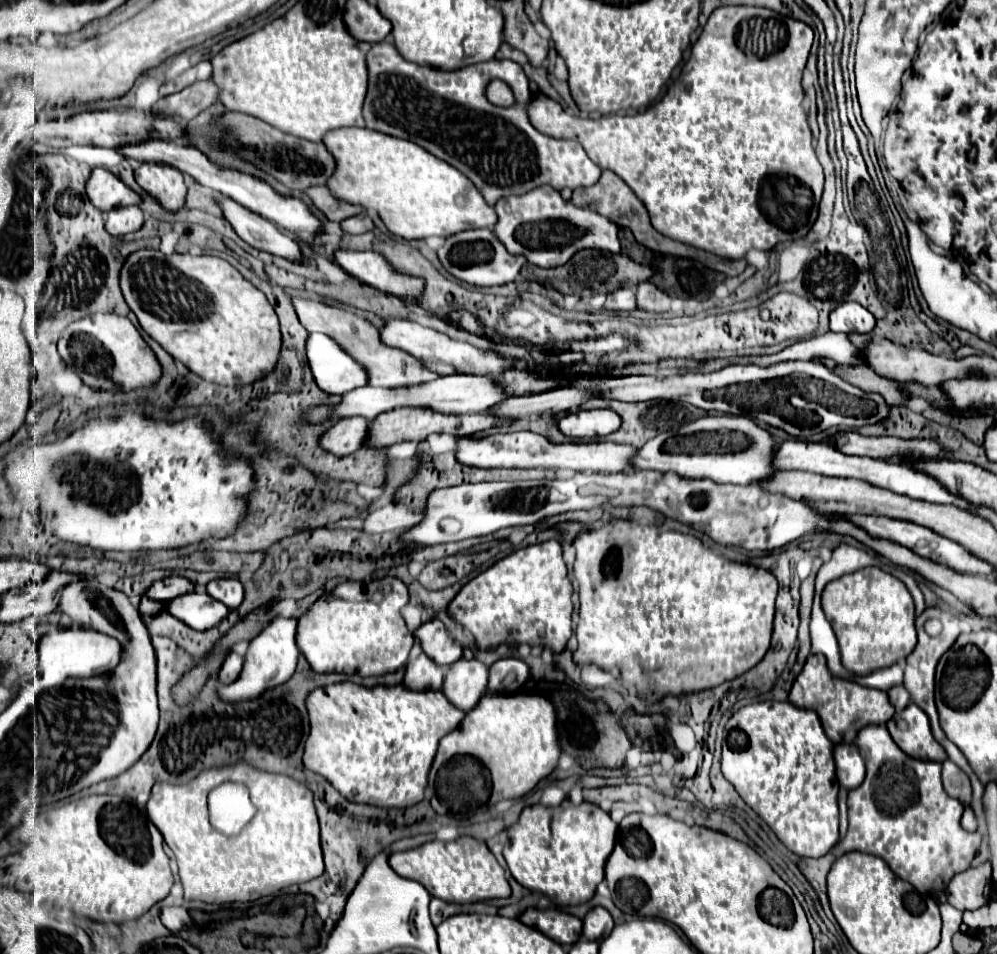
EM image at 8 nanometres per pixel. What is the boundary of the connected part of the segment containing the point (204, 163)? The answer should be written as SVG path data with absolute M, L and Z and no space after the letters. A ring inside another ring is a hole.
M143 141L139 145L125 145L121 149L117 149L121 155L137 159L137 161L155 161L155 163L169 163L173 167L177 167L183 173L189 173L195 181L199 181L205 187L211 187L227 197L231 197L233 201L241 203L243 207L259 213L261 217L269 219L271 223L275 223L279 229L295 235L297 239L301 239L303 243L307 243L307 239L311 237L319 237L323 233L323 223L309 211L309 207L297 199L297 197L285 197L279 191L275 191L269 183L265 183L261 177L249 175L245 171L237 171L231 167L221 167L215 161L211 161L205 153L201 153L199 149L187 145L177 145L171 141Z

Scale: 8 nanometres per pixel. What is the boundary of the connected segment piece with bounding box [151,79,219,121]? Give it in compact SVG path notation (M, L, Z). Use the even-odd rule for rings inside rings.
M213 79L195 83L185 87L179 93L173 93L169 97L161 97L151 111L153 113L169 113L179 117L179 121L191 121L195 119L203 109L211 107L219 101L219 87L213 83Z

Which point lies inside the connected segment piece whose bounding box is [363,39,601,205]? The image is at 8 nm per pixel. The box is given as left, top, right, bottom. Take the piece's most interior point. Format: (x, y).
(445, 112)

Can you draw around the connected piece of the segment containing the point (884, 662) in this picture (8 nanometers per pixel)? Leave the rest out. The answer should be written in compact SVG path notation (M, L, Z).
M865 567L831 581L823 589L823 611L837 635L841 661L853 675L891 667L903 661L917 645L913 597L905 583L879 567Z

